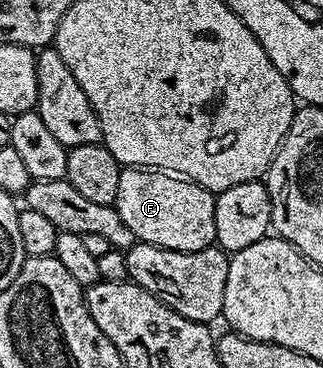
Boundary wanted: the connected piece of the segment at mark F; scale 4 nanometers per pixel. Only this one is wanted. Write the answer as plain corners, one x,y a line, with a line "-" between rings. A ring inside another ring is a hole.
125,168
119,176
115,205
136,241
164,250
199,252
216,243
216,203
214,191
180,176
152,168

